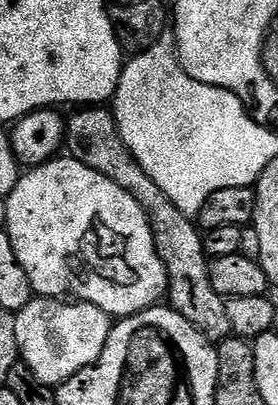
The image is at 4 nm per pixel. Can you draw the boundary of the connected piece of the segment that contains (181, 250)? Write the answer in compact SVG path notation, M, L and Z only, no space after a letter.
M81 107L74 113L77 114L73 118L70 116L65 126L64 144L67 146L68 156L74 157L76 161L87 167L91 167L91 171L99 171L99 175L107 175L107 179L111 179L111 183L119 183L119 187L123 187L123 191L127 191L127 195L131 195L145 208L145 214L151 223L155 247L159 251L159 259L163 259L163 267L167 271L167 279L169 280L168 304L176 313L183 315L183 319L187 319L187 323L191 323L191 327L198 329L208 341L214 343L226 341L233 336L231 322L225 306L226 298L221 297L219 291L215 291L215 287L211 287L211 279L209 278L210 258L205 256L205 239L202 230L195 224L194 218L183 215L183 211L179 211L179 207L175 207L175 203L171 203L171 199L167 199L167 195L155 184L155 179L151 179L151 175L147 175L147 171L143 171L143 167L139 167L135 155L131 155L127 143L123 143L123 135L119 135L117 120L114 119L108 108Z

